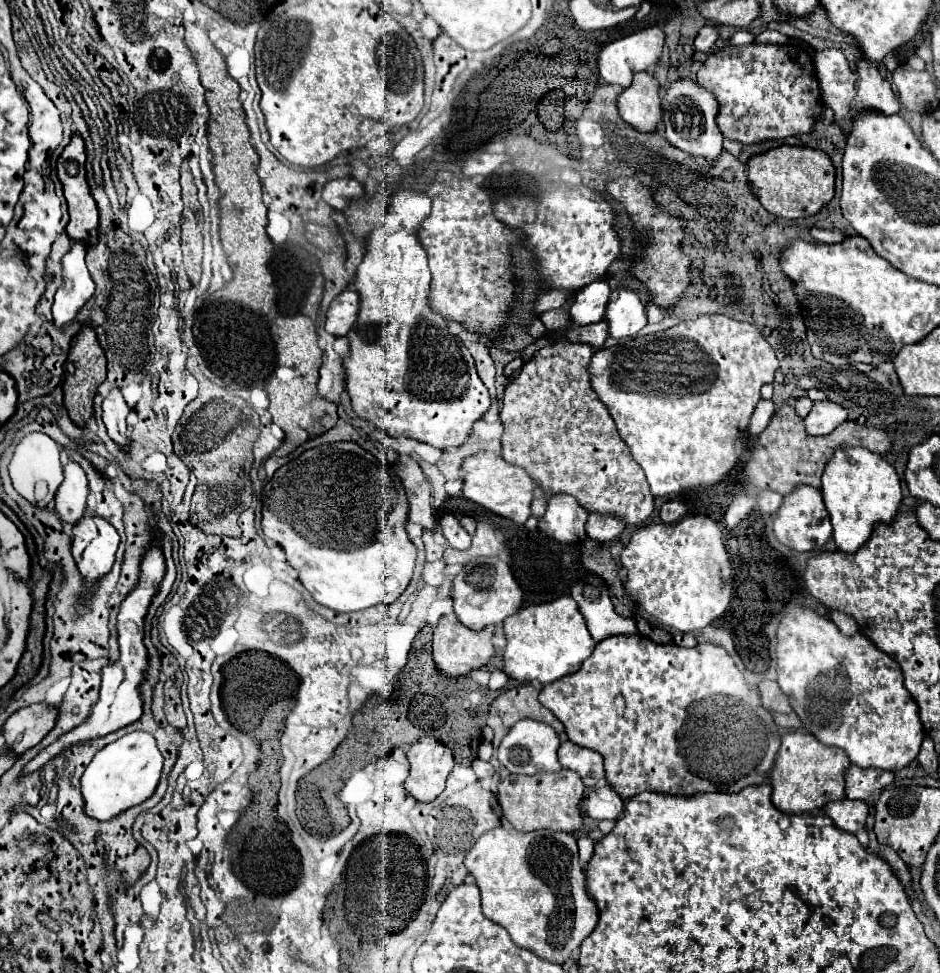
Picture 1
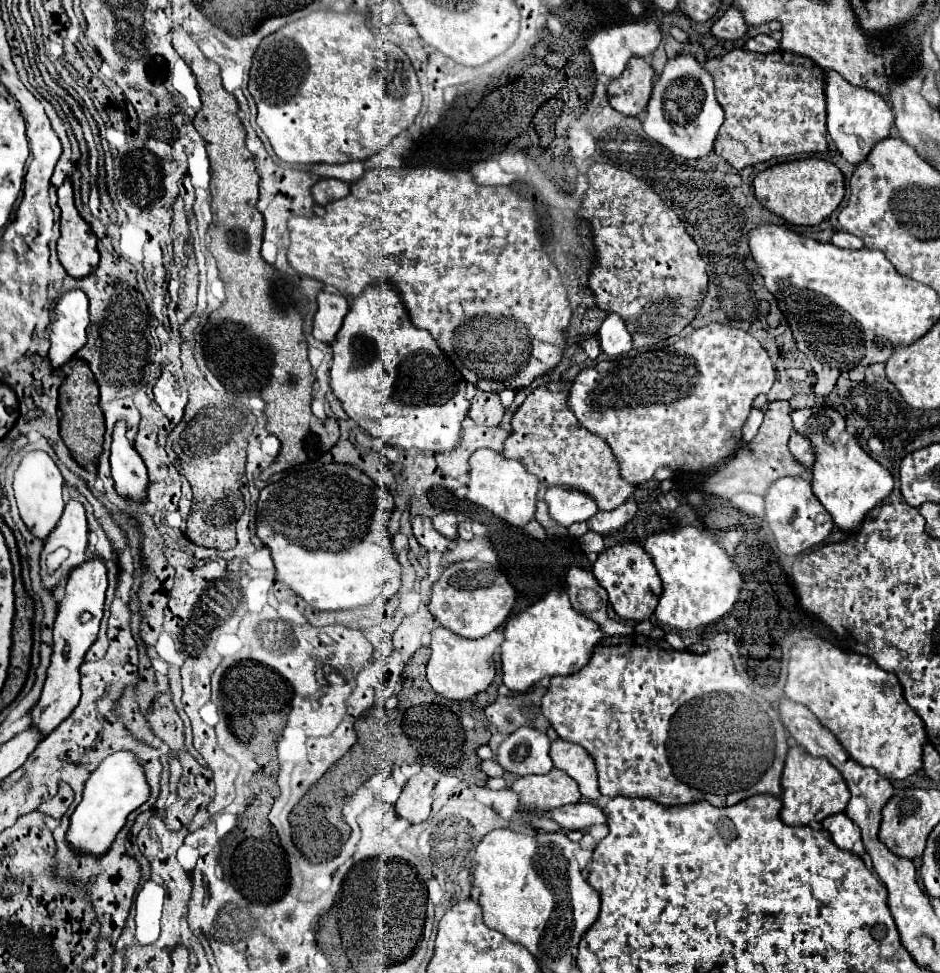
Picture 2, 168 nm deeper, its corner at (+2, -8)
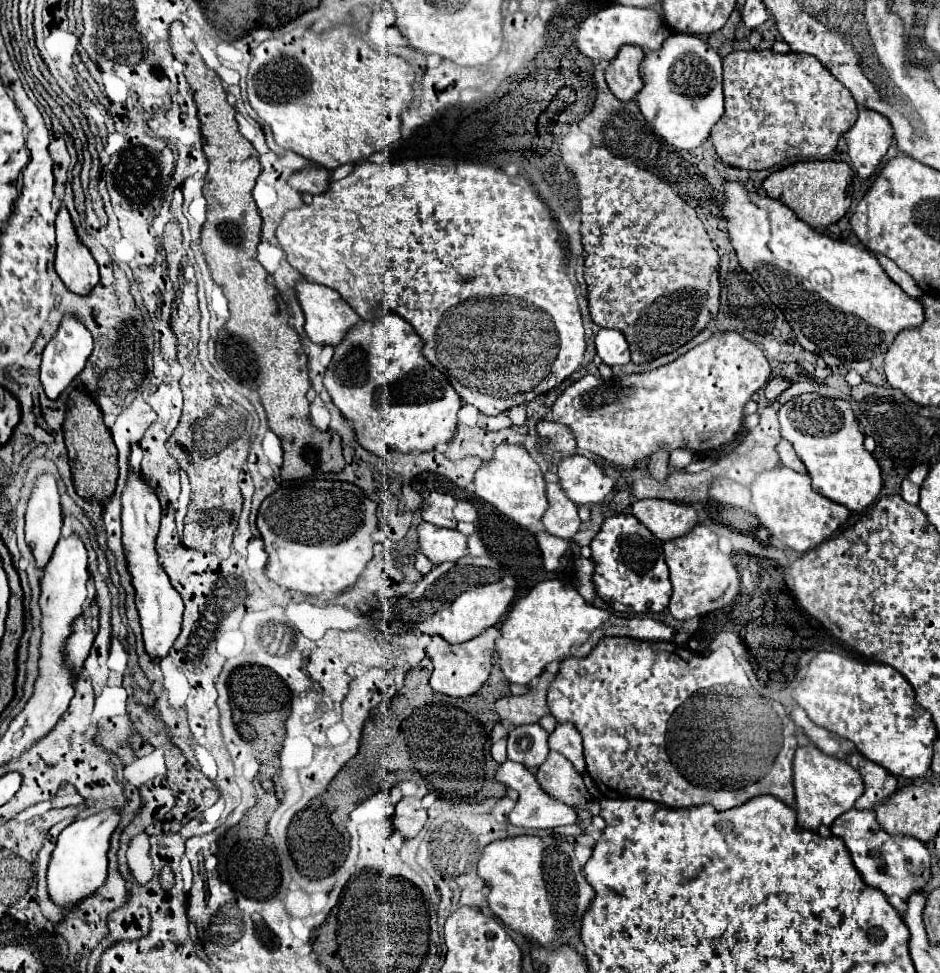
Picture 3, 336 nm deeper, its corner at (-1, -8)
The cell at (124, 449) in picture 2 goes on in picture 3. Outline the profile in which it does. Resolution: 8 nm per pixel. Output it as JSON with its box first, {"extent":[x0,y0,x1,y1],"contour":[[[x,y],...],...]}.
{"extent":[122,468,184,660],"contour":[[[130,468],[128,482],[122,492],[122,546],[126,554],[126,568],[132,576],[132,586],[136,590],[134,604],[140,616],[144,648],[152,660],[162,660],[168,656],[168,650],[182,632],[184,614],[184,602],[170,584],[170,578],[158,562],[158,552],[154,548],[160,528],[160,512],[160,502],[154,490],[144,482],[142,476],[134,474]]]}

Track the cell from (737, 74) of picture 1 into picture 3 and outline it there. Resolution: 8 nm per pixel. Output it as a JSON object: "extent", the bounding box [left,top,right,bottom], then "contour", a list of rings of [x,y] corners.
{"extent":[710,50,858,170],"contour":[[[774,50],[732,52],[722,58],[722,68],[726,110],[714,124],[714,130],[710,130],[710,140],[722,162],[730,166],[744,170],[764,170],[796,156],[826,156],[836,150],[838,138],[846,134],[856,122],[858,108],[850,90],[826,74],[826,68],[810,54],[778,54]]]}

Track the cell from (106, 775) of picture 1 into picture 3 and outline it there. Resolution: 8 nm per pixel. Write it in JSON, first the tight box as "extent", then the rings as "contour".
{"extent":[48,810,120,910],"contour":[[[106,810],[100,814],[94,814],[84,820],[72,822],[68,828],[64,828],[58,836],[56,848],[52,852],[50,864],[48,864],[48,894],[54,904],[58,904],[62,910],[74,908],[78,902],[90,898],[104,882],[106,882],[106,868],[108,868],[108,840],[112,832],[116,830],[120,822],[120,816],[116,810]]]}

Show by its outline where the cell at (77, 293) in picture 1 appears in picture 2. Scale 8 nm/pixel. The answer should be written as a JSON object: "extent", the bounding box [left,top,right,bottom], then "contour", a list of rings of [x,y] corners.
{"extent":[47,290,89,368],"contour":[[[67,290],[51,306],[51,324],[47,326],[51,340],[51,366],[59,368],[87,342],[89,298],[83,290]]]}

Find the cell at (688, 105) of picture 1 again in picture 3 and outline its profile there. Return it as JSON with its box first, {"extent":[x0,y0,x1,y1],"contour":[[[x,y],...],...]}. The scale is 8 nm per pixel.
{"extent":[636,34,724,150],"contour":[[[670,34],[660,50],[648,50],[640,62],[642,90],[636,96],[640,112],[654,126],[654,132],[662,136],[668,144],[684,150],[698,148],[708,136],[712,126],[724,114],[724,94],[722,94],[722,64],[720,56],[694,34]]]}

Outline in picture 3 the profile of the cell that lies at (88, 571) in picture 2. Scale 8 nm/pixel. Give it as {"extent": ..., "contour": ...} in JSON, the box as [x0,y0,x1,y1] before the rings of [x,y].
{"extent":[66,602,98,674],"contour":[[[92,602],[80,618],[74,622],[74,634],[68,638],[66,644],[66,662],[74,670],[74,674],[80,674],[84,660],[88,658],[88,652],[92,648],[94,636],[98,632],[98,608]]]}

